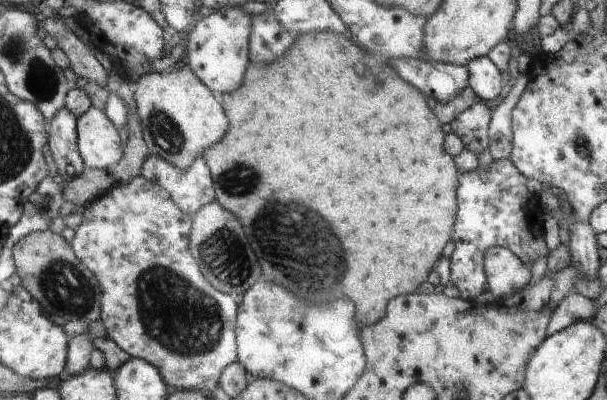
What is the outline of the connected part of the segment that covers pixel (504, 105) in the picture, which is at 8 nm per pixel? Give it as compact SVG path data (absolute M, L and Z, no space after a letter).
M529 73L520 75L511 83L507 96L502 96L492 104L492 124L489 125L489 150L495 160L508 159L513 147L511 114L520 95L530 81Z

